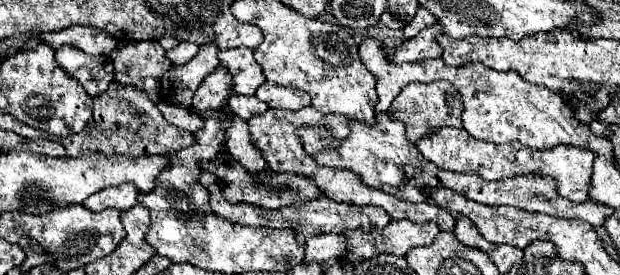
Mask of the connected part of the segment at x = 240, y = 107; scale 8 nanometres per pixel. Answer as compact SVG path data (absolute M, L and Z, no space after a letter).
M233 95L229 99L229 109L235 115L239 115L241 119L251 119L255 115L265 113L269 107L267 107L267 103L259 101L255 95L251 95L251 97L247 97L247 95Z

